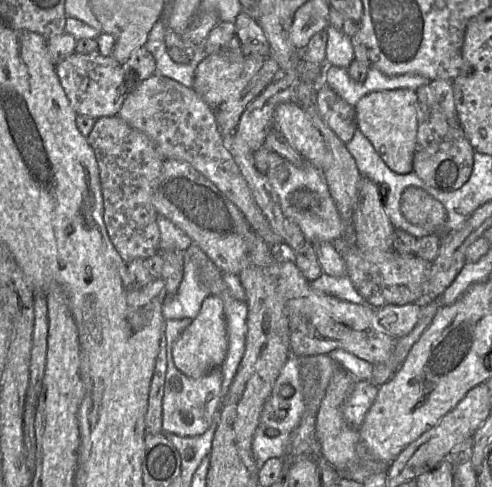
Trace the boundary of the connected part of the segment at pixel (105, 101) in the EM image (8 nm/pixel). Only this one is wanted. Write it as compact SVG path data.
M74 52L56 63L55 71L71 106L78 115L98 119L119 114L127 91L122 65L113 56L104 56L100 52Z

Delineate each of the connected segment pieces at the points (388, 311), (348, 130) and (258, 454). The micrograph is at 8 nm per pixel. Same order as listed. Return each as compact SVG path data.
M386 305L376 309L380 326L396 339L408 335L418 322L422 305Z
M322 83L318 87L316 105L324 122L344 144L347 144L358 129L355 108Z
M290 349L288 359L277 376L271 394L264 404L259 424L255 430L252 440L252 451L258 468L270 458L288 459L290 452L290 433L296 429L301 417L307 409L317 412L330 379L338 364L326 354L315 355L303 360L306 364L299 369L298 357L292 357Z

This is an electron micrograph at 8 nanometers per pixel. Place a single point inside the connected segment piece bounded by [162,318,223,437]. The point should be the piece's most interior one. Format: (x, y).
(189, 404)

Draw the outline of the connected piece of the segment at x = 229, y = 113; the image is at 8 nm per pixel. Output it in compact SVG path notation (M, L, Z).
M224 49L207 55L198 65L193 90L215 114L219 132L235 135L248 105L280 74L278 62L271 57L245 55L241 49Z

